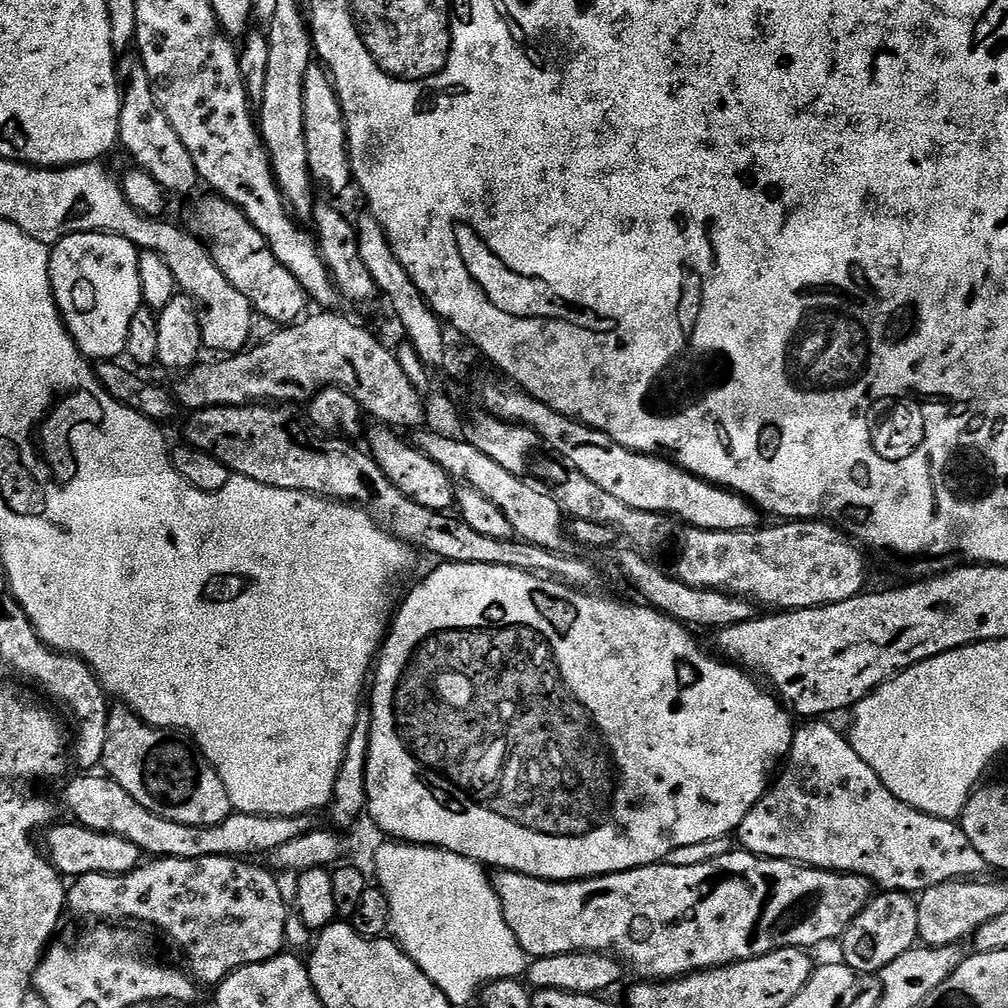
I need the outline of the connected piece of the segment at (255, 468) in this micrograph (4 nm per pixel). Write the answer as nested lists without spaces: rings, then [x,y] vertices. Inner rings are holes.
[[[275,402],[204,408],[191,417],[187,443],[193,448],[214,454],[237,476],[282,490],[309,492],[328,500],[343,500],[368,509],[381,528],[409,545],[421,548],[450,564],[478,566],[514,566],[514,570],[535,572],[560,580],[572,588],[595,589],[600,572],[580,556],[564,556],[519,538],[498,540],[478,534],[459,515],[435,512],[418,506],[378,466],[378,462],[359,443],[342,436],[329,436],[312,425],[299,407]]]

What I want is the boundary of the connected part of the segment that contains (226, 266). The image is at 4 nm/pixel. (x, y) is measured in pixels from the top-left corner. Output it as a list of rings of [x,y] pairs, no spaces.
[[[208,194],[200,204],[200,209],[192,216],[190,228],[195,235],[205,241],[211,251],[214,262],[218,262],[218,270],[230,278],[230,283],[252,303],[253,309],[260,312],[268,320],[273,320],[276,326],[295,324],[305,315],[304,307],[309,307],[310,301],[302,290],[298,278],[274,258],[266,238],[242,214],[237,204],[231,204],[223,197]]]

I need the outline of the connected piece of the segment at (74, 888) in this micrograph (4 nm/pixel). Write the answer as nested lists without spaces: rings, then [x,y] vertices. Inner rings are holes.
[[[231,856],[152,858],[126,874],[86,874],[75,877],[67,889],[66,904],[80,916],[93,916],[96,922],[135,922],[137,925],[149,924],[157,928],[166,939],[173,940],[184,951],[184,960],[188,963],[186,968],[193,980],[201,985],[218,986],[234,970],[266,962],[285,951],[290,904],[284,901],[284,892],[275,880],[277,877],[265,868],[259,868],[256,862]]]

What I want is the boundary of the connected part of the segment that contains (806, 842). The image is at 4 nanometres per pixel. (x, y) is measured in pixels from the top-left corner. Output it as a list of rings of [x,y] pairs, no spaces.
[[[804,722],[801,724],[804,725],[801,728],[799,725],[793,731],[792,749],[789,750],[786,763],[783,765],[783,768],[785,767],[784,773],[782,773],[782,768],[779,775],[775,777],[774,783],[764,793],[764,797],[750,809],[746,818],[742,818],[738,829],[738,837],[740,836],[739,847],[743,851],[752,852],[756,856],[763,856],[765,860],[790,860],[793,864],[821,868],[827,872],[846,872],[849,876],[864,876],[865,879],[871,880],[877,889],[885,892],[907,892],[909,894],[925,892],[930,890],[930,886],[938,886],[942,882],[980,878],[989,871],[986,858],[982,858],[982,854],[978,854],[978,850],[974,850],[970,838],[966,838],[966,834],[961,830],[956,820],[943,820],[937,816],[931,816],[914,806],[906,806],[906,802],[894,798],[894,794],[890,794],[890,790],[886,790],[886,786],[882,786],[878,774],[874,774],[874,770],[870,770],[870,766],[866,766],[866,762],[862,762],[862,758],[858,758],[851,739],[845,733],[843,736],[838,729],[831,728],[828,722]]]

